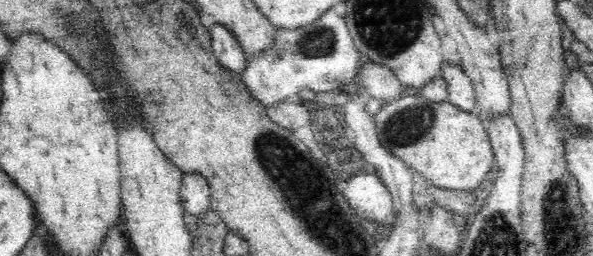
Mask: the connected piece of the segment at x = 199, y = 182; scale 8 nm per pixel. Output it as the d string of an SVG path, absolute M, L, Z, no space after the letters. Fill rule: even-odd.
M185 171L179 189L183 210L197 216L209 207L211 187L200 171Z

